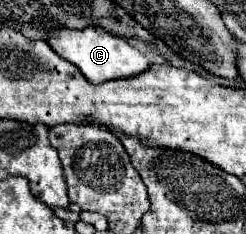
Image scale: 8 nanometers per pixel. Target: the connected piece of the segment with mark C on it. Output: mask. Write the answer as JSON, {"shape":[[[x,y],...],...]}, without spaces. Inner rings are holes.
{"shape":[[[62,27],[62,29],[58,29],[58,33],[50,33],[50,37],[46,41],[60,57],[74,63],[90,83],[132,77],[132,75],[138,75],[150,67],[150,63],[146,61],[146,57],[138,49],[130,47],[124,39],[118,39],[116,35],[106,33],[104,29],[94,29],[94,27],[66,29],[66,27]]]}

